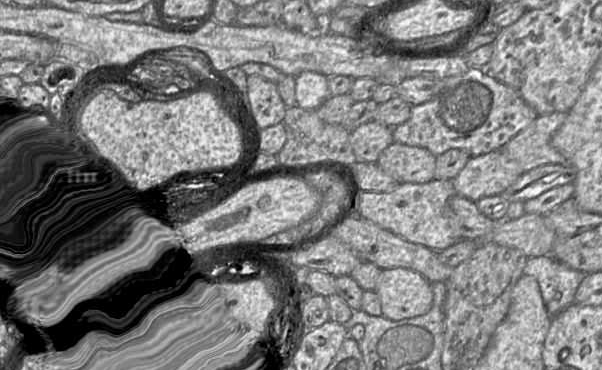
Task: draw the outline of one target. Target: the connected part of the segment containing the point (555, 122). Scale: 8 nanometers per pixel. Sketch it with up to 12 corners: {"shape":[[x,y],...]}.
{"shape":[[567,113],[539,115],[499,149],[519,175],[567,164],[551,138]]}

